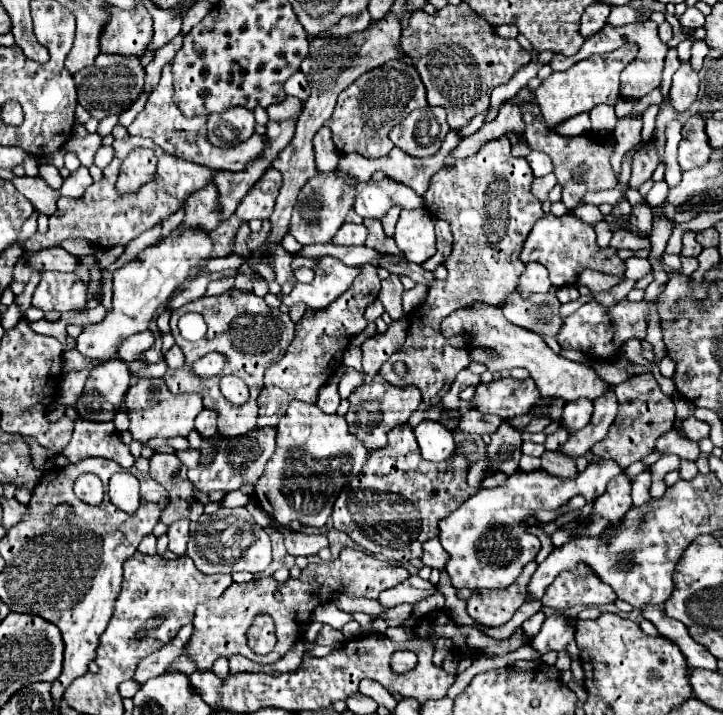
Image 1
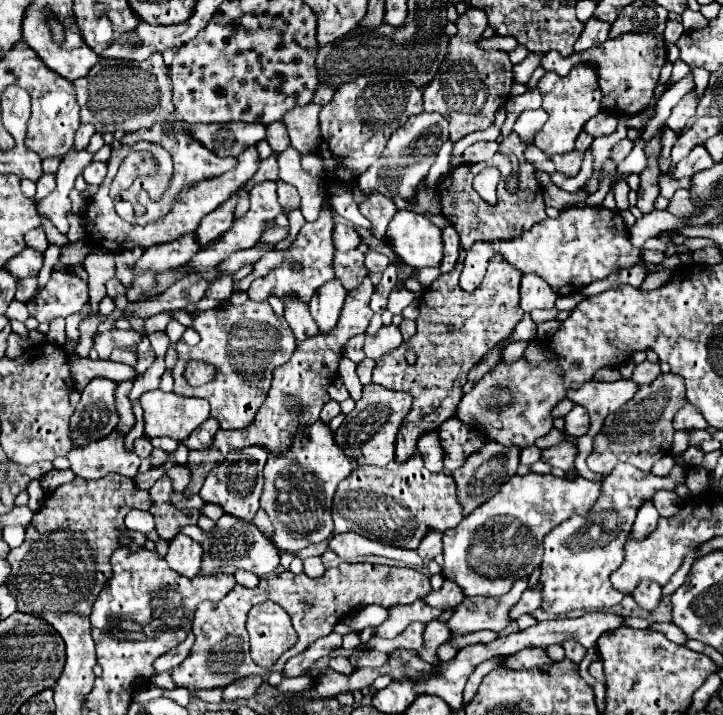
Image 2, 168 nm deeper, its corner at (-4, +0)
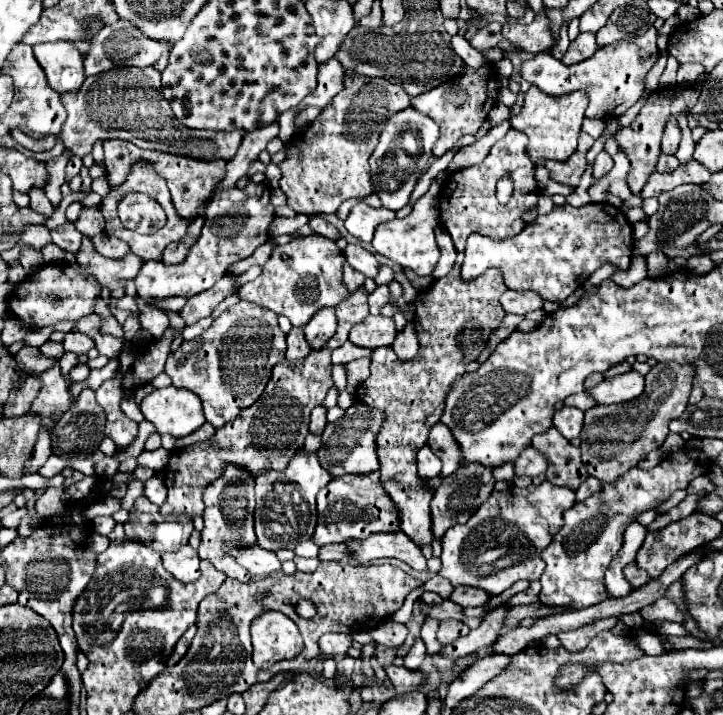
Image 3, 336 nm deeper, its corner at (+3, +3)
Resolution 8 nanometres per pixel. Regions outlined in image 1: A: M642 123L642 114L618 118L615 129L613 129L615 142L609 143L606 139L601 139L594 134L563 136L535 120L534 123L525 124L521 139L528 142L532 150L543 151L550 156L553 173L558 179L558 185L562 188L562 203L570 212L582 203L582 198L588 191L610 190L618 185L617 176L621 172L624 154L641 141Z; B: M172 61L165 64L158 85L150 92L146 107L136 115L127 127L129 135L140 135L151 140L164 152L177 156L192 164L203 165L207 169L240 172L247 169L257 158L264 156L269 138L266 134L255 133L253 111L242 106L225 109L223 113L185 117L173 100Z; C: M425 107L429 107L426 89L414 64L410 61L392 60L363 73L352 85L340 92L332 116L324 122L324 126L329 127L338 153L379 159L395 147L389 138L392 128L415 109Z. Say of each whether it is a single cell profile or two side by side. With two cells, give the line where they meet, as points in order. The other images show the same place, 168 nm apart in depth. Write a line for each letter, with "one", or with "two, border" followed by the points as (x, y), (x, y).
A: two, border (615, 142), (610, 163), (611, 169), (616, 176)
B: two, border (207, 115), (207, 138), (218, 146), (233, 146), (254, 133)
C: one

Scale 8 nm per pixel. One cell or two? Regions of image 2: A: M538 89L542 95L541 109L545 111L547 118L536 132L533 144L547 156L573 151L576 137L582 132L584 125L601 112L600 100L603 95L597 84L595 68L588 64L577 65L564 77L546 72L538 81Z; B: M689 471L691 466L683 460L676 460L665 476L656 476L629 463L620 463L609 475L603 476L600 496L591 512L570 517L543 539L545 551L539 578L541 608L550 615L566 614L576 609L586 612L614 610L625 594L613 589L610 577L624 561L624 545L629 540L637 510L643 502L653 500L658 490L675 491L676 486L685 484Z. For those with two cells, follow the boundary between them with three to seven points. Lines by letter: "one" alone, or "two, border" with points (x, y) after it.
A: one
B: one

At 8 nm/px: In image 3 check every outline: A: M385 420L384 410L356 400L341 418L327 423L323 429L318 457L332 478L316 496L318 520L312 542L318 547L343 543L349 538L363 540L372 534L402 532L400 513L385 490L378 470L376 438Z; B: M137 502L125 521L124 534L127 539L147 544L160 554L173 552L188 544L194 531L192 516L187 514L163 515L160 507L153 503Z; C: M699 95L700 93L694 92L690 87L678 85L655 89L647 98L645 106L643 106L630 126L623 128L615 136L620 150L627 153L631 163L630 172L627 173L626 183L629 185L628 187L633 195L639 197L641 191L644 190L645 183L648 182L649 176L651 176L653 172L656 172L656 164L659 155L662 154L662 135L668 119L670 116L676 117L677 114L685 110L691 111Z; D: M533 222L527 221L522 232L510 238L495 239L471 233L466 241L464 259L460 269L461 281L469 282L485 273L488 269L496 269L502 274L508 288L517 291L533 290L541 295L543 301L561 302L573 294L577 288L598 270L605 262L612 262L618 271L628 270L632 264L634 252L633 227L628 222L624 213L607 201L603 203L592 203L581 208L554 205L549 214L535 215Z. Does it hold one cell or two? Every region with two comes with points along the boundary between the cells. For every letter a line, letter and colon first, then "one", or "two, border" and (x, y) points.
A: two, border (377, 470), (366, 473), (344, 473), (332, 477)
B: one
C: one
D: one

